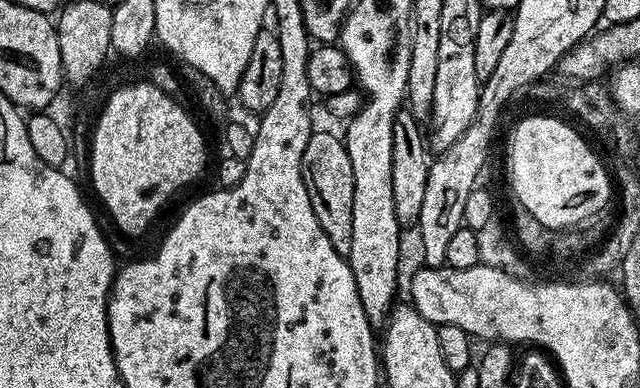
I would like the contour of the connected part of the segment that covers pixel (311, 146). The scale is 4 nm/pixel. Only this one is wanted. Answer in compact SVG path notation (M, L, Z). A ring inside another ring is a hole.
M314 131L307 142L307 150L303 150L301 163L303 182L307 186L307 198L311 198L311 210L315 210L315 218L319 218L319 226L323 226L323 234L331 238L331 246L337 253L348 257L351 250L352 214L355 202L355 174L351 170L351 158L345 149L344 139L333 132Z

